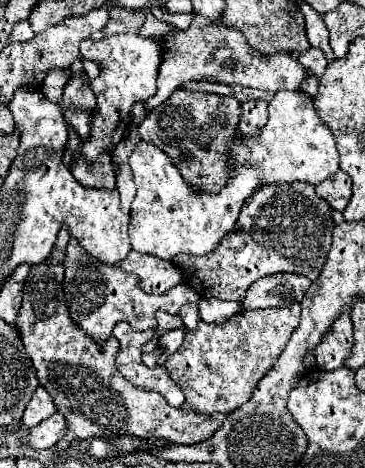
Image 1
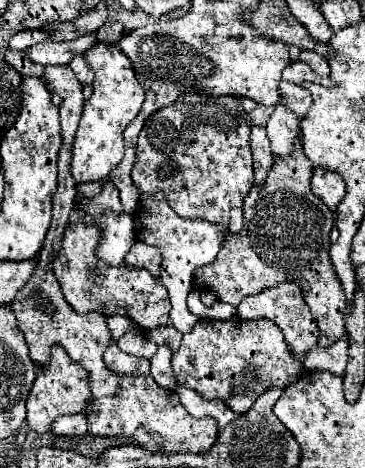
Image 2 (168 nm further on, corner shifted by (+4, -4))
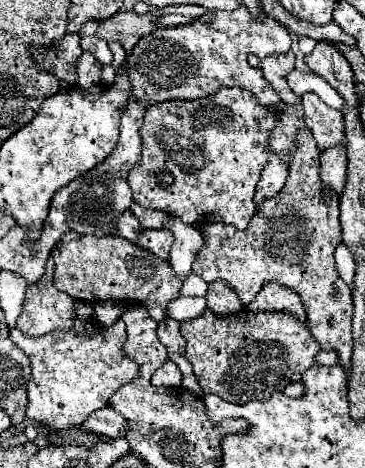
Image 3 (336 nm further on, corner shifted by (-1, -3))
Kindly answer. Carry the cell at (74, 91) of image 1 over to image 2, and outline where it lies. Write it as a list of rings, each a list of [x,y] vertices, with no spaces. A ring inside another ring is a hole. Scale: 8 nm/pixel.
[[[79,54],[77,58],[73,58],[73,62],[69,62],[69,68],[73,70],[73,74],[75,74],[77,78],[81,78],[81,86],[93,84],[93,70],[91,70],[89,64],[85,62],[83,54]]]

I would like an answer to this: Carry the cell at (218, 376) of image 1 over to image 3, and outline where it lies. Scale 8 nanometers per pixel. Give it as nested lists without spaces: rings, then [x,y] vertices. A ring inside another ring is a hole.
[[[206,309],[202,317],[180,323],[180,333],[186,339],[186,359],[194,365],[194,375],[204,393],[214,393],[230,403],[262,401],[288,383],[300,381],[320,351],[308,325],[282,311],[216,315]]]

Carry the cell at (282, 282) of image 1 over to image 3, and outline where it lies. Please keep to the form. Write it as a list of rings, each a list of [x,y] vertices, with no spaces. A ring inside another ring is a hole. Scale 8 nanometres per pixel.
[[[270,281],[262,287],[262,293],[246,305],[248,311],[288,311],[294,313],[300,321],[306,321],[306,313],[302,309],[302,301],[294,289],[286,289],[284,285],[278,285],[276,281]]]

